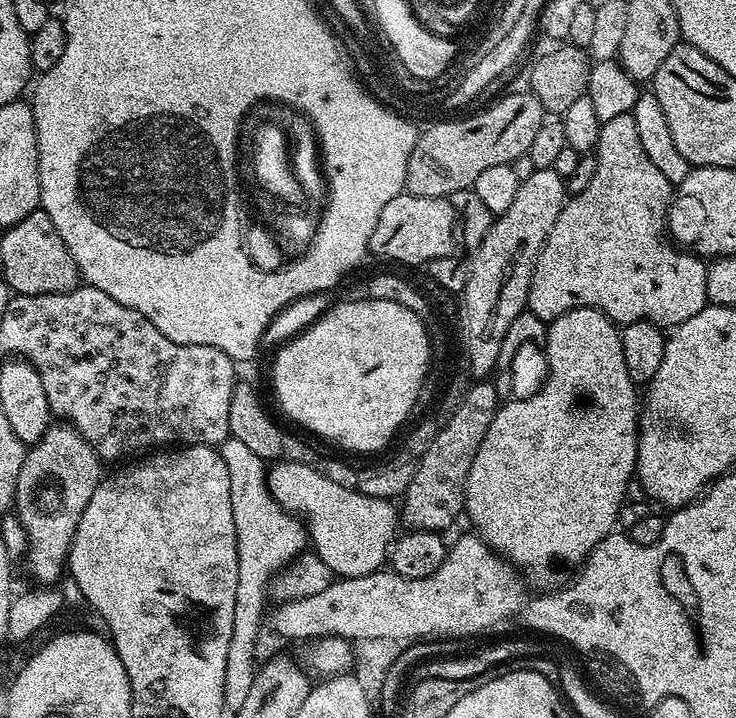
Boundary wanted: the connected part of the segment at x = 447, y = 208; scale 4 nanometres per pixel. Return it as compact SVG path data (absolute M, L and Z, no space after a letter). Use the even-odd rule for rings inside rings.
M405 190L393 194L382 214L378 214L378 226L374 226L374 234L370 234L368 251L373 257L381 256L384 260L427 266L434 260L451 257L455 244L458 244L458 217L451 199L446 196L413 196Z

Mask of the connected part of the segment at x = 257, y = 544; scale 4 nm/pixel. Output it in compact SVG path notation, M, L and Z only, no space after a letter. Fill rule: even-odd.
M227 439L219 445L218 451L222 462L226 462L226 471L230 473L230 507L234 510L234 530L238 546L238 594L234 602L234 630L230 634L230 650L226 654L226 682L224 694L228 698L239 698L246 695L254 683L258 659L256 660L256 639L260 636L260 614L264 610L264 599L268 588L273 587L276 577L309 547L310 533L305 521L299 515L287 512L272 496L268 489L268 473L265 461L254 454L242 442Z

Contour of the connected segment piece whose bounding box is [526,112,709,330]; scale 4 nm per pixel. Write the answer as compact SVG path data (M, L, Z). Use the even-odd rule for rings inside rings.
M631 112L601 123L594 155L596 169L590 186L565 203L536 259L527 311L539 320L551 322L575 308L596 308L617 326L649 320L665 330L686 322L686 318L694 318L709 303L708 264L670 239L666 225L674 185L650 162Z

